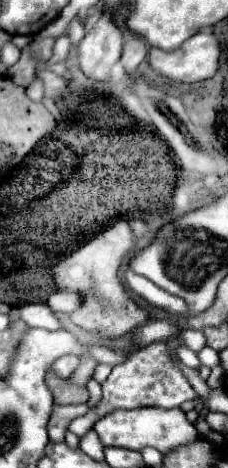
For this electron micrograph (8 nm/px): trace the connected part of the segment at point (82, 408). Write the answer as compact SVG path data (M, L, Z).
M73 404L73 406L57 406L53 408L53 414L51 414L51 420L49 420L49 440L51 442L63 442L65 438L65 432L67 432L67 426L73 418L77 416L83 416L89 408L85 404Z

